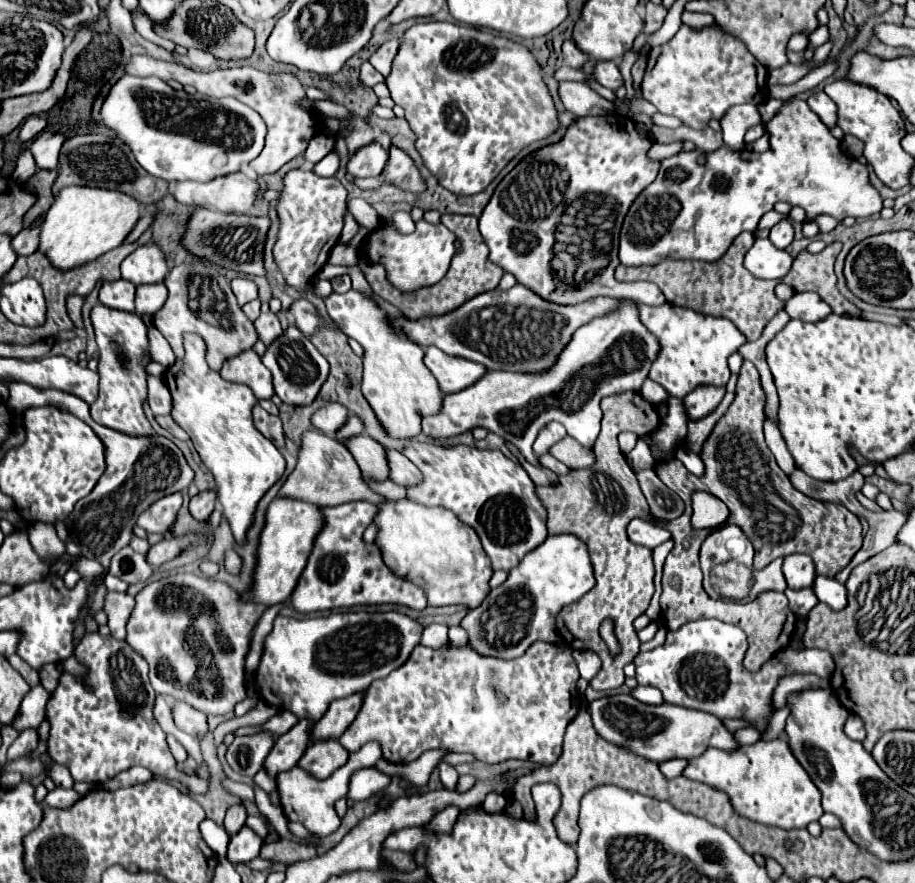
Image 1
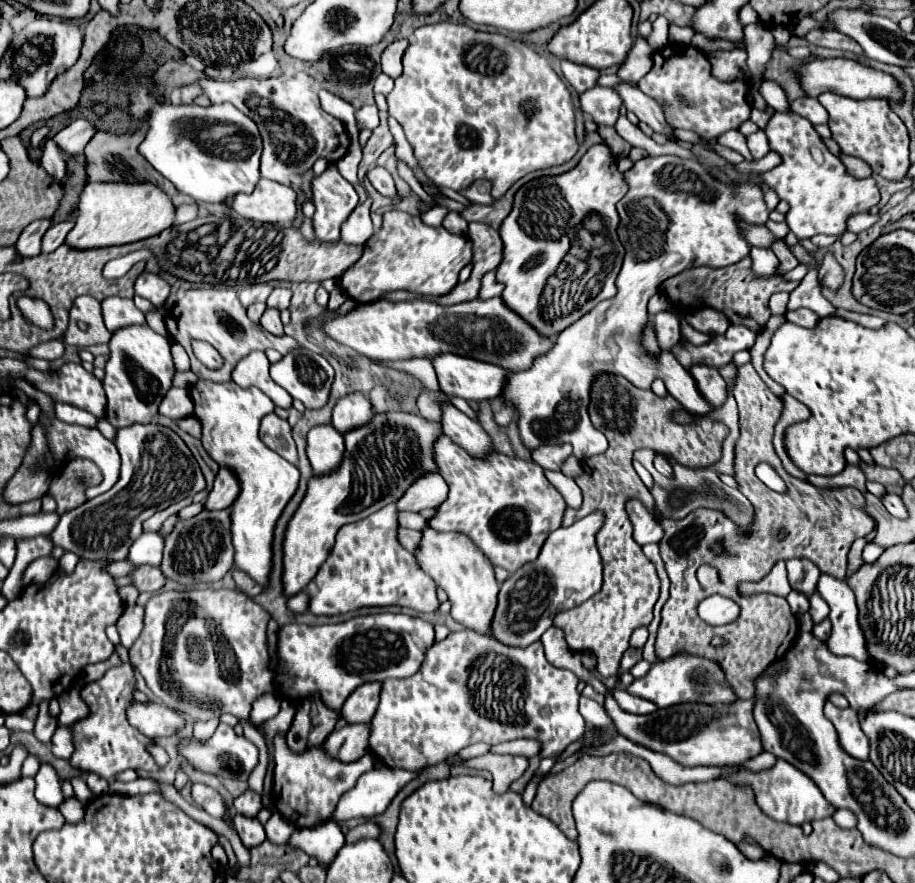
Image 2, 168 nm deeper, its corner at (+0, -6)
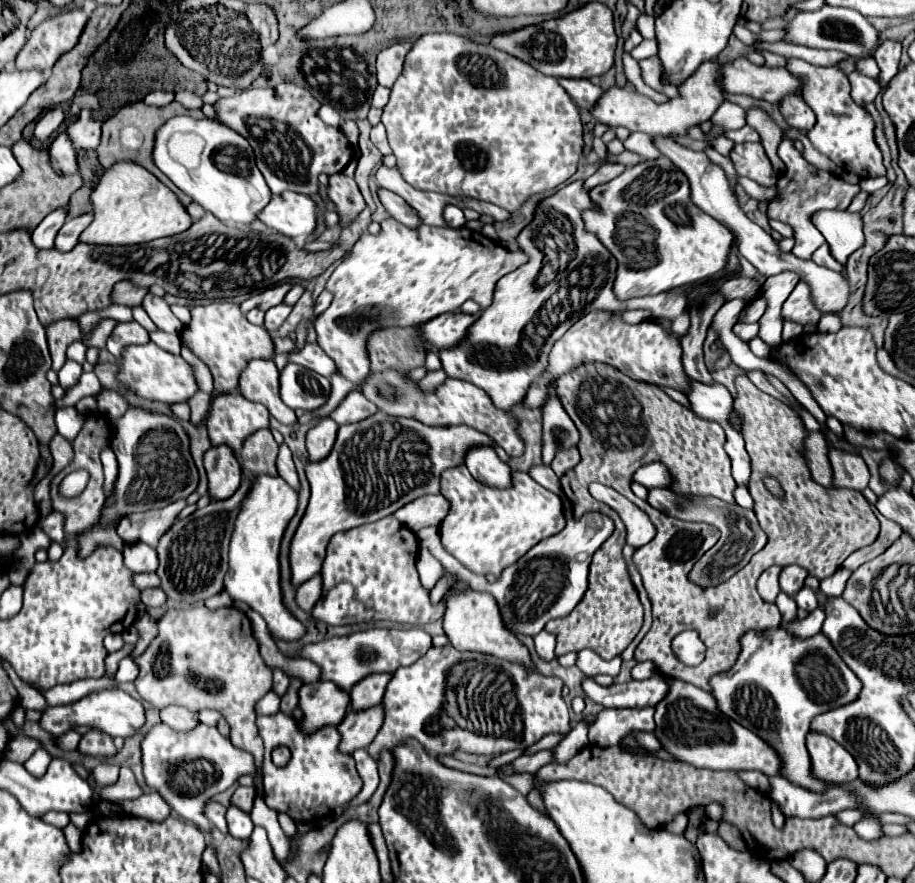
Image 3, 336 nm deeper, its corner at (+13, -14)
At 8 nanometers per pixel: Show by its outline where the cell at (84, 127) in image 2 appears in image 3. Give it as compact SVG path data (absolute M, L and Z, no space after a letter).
M82 111L78 121L70 123L68 129L66 129L66 133L68 133L70 141L72 141L72 147L76 151L96 149L98 143L100 143L100 125L102 125L102 121L96 121L92 117L92 113Z

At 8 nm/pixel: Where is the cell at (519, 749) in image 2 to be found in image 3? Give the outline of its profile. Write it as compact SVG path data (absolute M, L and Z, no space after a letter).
M546 735L544 739L540 739L540 741L538 741L538 743L534 743L532 747L528 747L524 753L526 753L526 755L530 755L530 753L538 753L538 751L542 751L542 749L552 749L560 739L562 739L560 735Z

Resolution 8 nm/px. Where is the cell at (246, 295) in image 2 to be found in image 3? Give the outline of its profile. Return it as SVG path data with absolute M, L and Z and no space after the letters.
M274 285L274 287L270 287L270 289L266 289L266 291L262 291L262 293L258 293L258 295L252 295L250 299L246 299L242 305L240 305L240 311L242 313L246 313L246 311L250 311L250 309L262 309L262 311L266 311L266 309L270 309L270 307L274 307L274 305L278 305L280 301L282 301L282 297L284 297L284 293L290 289L290 285Z

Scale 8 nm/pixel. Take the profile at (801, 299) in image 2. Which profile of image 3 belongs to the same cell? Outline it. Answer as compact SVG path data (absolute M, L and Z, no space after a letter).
M758 336L748 342L750 350L758 357L769 357L770 346L764 343Z

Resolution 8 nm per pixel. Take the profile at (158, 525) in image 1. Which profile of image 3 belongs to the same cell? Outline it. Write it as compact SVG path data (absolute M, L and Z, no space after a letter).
M174 501L164 509L144 511L128 515L118 525L118 535L126 543L146 543L150 547L158 545L158 539L174 525L176 515L186 507L186 501Z

